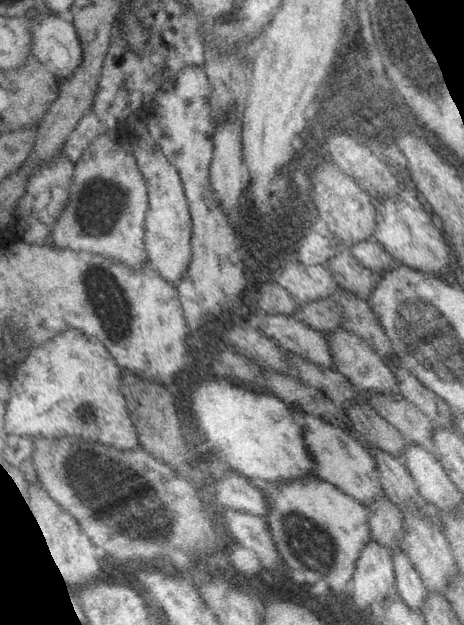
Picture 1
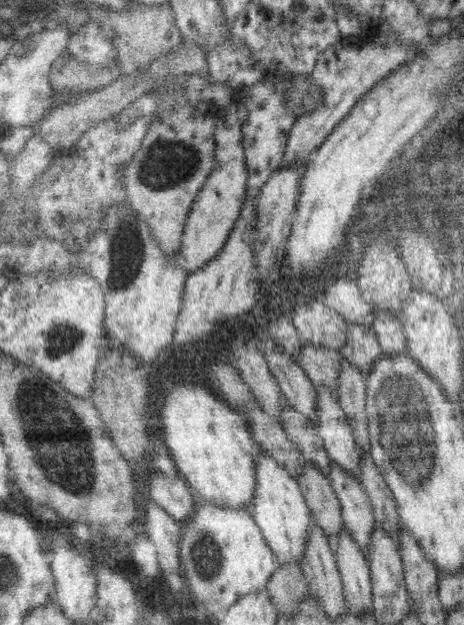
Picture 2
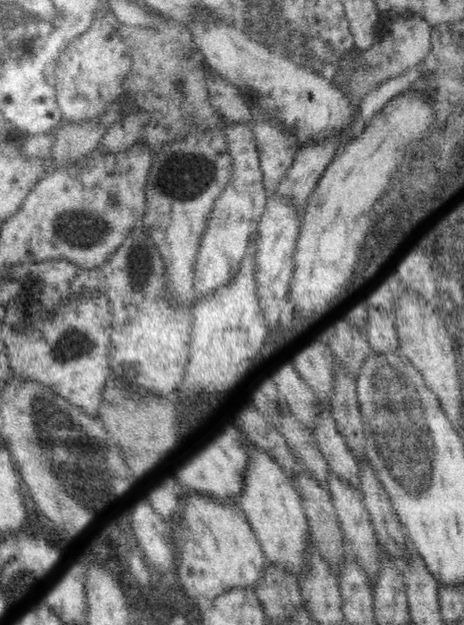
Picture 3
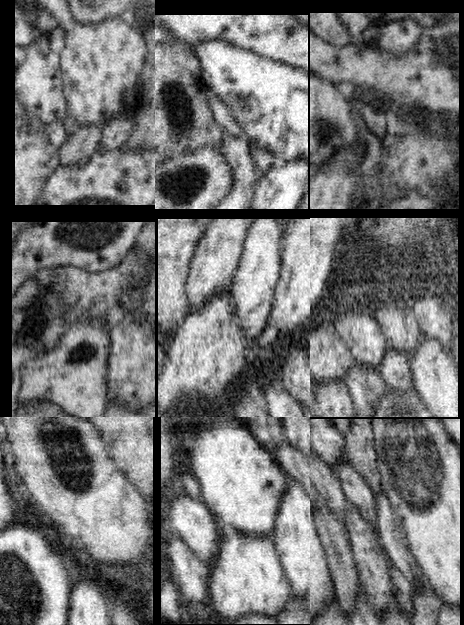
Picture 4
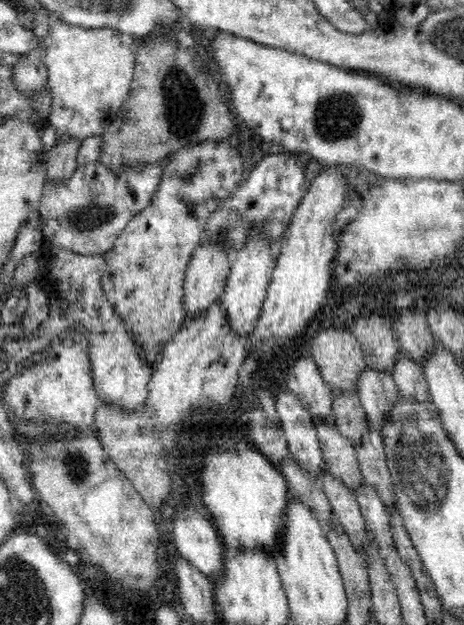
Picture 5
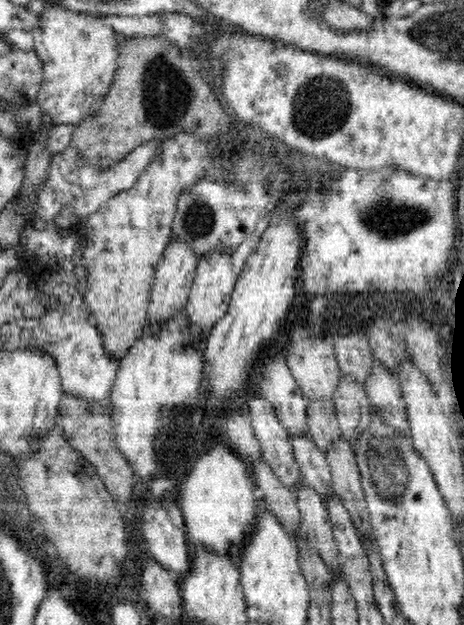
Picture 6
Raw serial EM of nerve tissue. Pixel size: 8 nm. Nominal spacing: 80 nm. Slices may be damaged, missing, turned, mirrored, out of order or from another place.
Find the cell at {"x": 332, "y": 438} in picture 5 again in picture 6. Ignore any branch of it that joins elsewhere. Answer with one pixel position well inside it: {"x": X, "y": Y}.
{"x": 314, "y": 465}

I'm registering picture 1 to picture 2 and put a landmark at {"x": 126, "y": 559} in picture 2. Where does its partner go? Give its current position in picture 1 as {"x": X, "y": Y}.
{"x": 240, "y": 581}

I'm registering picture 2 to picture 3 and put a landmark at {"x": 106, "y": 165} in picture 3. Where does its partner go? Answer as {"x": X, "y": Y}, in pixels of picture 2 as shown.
{"x": 98, "y": 157}

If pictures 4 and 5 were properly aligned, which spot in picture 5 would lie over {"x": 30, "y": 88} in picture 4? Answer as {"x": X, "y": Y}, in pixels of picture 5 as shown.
{"x": 15, "y": 92}

